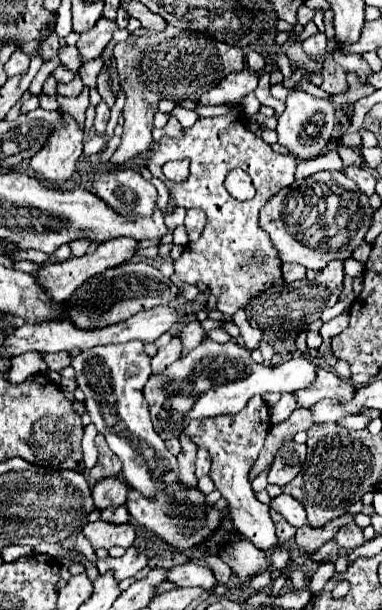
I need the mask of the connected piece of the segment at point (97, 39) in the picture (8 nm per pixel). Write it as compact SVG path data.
M100 19L90 31L82 33L76 47L80 49L82 53L82 61L88 61L88 59L96 59L102 55L104 47L108 45L108 41L112 39L112 33L118 29L116 21L110 21L110 19Z

